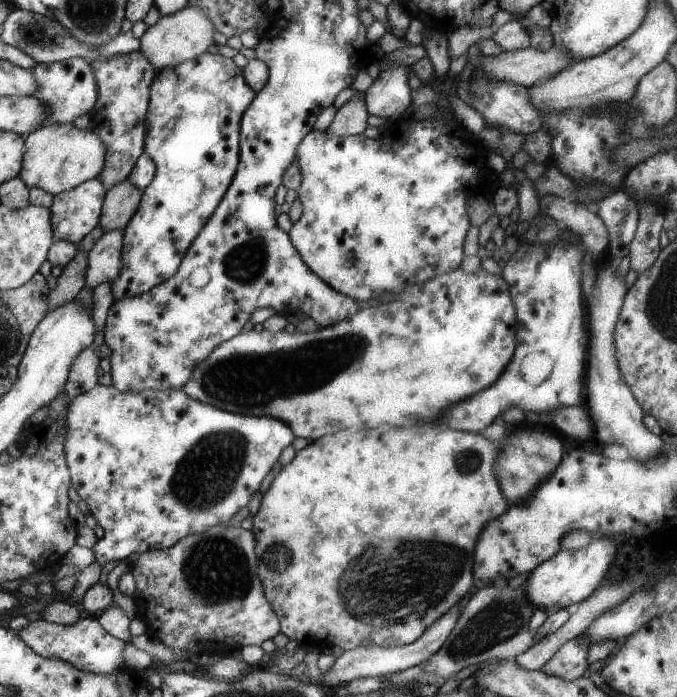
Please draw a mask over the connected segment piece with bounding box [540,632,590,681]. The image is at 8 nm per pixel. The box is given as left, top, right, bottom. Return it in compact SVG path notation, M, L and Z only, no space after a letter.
M585 632L565 642L558 652L540 669L547 675L557 676L568 681L582 677L589 667L589 640Z

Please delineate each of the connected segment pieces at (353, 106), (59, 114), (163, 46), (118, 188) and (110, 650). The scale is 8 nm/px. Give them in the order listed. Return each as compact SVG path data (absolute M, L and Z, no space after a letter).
M357 93L337 109L334 120L326 132L340 138L362 134L368 126L366 121L369 115L365 103L365 93Z
M76 57L68 61L36 64L32 70L34 78L40 84L32 95L45 104L47 111L45 121L41 122L40 127L52 123L73 124L78 116L93 113L99 97L98 83L93 65L85 58Z
M188 5L174 14L161 16L156 24L147 27L140 38L140 51L158 71L175 67L206 52L206 48L212 44L214 27L214 22L205 11Z
M127 179L108 190L99 224L106 231L123 231L138 210L143 190Z
M84 615L71 625L49 623L42 618L28 621L28 624L16 633L36 654L44 658L61 658L83 671L112 674L116 668L124 665L122 652L126 642L108 634L100 625L97 616Z

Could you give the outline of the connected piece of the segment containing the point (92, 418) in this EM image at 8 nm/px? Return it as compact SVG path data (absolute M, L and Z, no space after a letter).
M96 383L88 392L75 396L66 413L66 426L68 428L65 442L65 457L73 474L74 486L78 496L88 504L90 515L104 529L104 536L96 541L91 548L94 551L96 561L104 566L110 560L126 560L132 552L149 550L164 550L177 544L186 534L202 532L216 524L228 524L228 520L236 514L236 508L246 506L246 502L252 498L252 494L260 488L260 482L264 480L266 472L272 470L278 456L282 454L282 448L286 448L294 440L294 432L290 432L288 424L272 417L257 417L231 413L218 407L190 398L182 389L154 390L148 389L134 394L134 392L119 391L113 384L109 386Z

